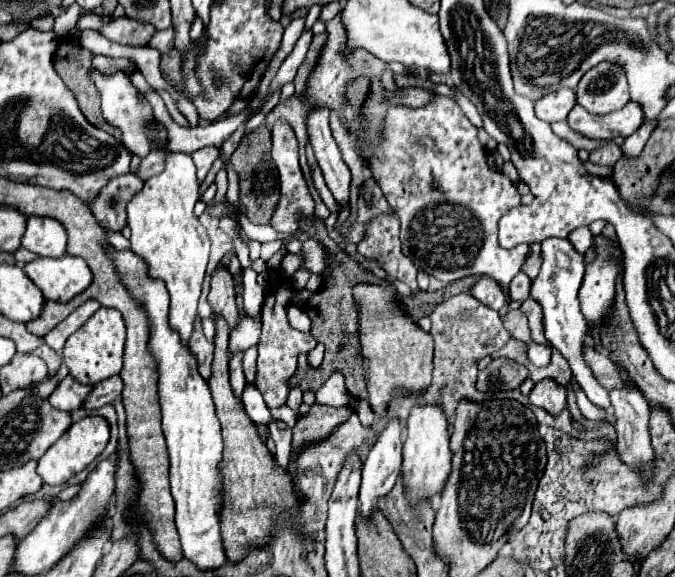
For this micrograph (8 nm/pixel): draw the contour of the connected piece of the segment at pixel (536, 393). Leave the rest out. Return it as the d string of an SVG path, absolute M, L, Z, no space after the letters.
M545 379L533 387L529 395L529 403L545 409L551 415L559 415L565 407L565 397L567 397L565 387L553 383L551 379Z

